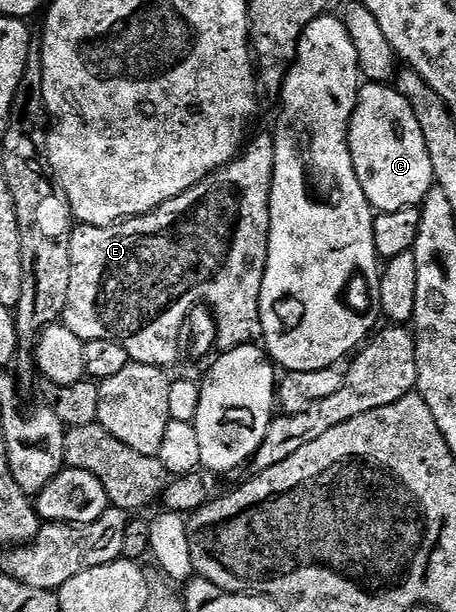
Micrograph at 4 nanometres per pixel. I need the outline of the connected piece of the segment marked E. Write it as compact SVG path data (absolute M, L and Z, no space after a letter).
M256 135L233 163L218 168L204 182L180 193L180 197L172 197L172 201L164 201L154 211L123 219L110 227L87 223L75 226L70 242L68 305L61 322L76 337L83 341L117 341L128 349L133 362L170 369L178 359L190 310L205 304L218 323L219 352L261 340L260 289L268 265L274 136Z

